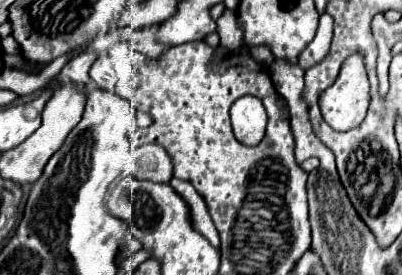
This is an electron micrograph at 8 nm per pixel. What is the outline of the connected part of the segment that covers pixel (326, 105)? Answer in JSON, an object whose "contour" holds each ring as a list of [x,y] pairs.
{"contour":[[[369,84],[363,88],[327,88],[321,94],[319,106],[325,122],[339,132],[351,130],[363,122],[369,110]]]}

